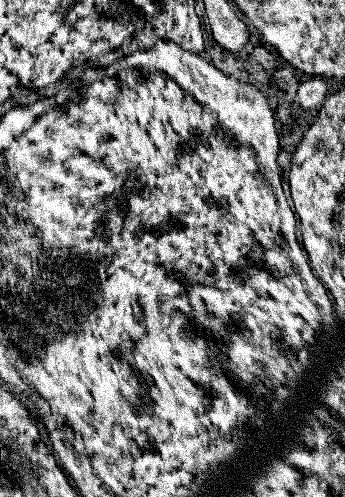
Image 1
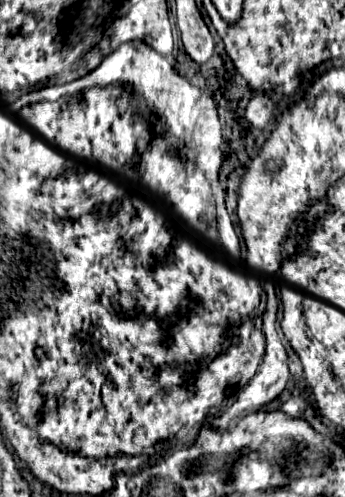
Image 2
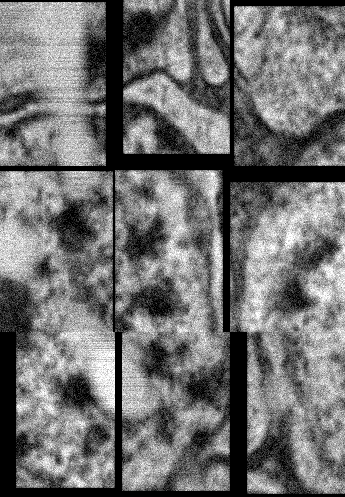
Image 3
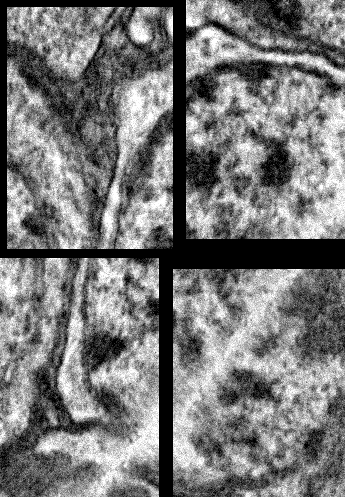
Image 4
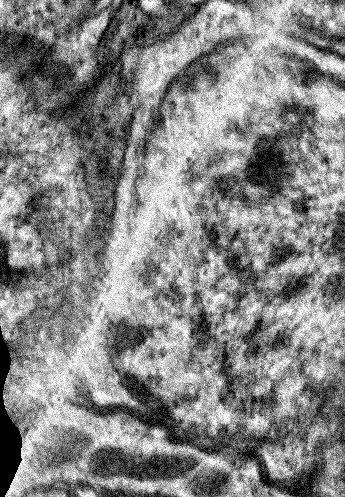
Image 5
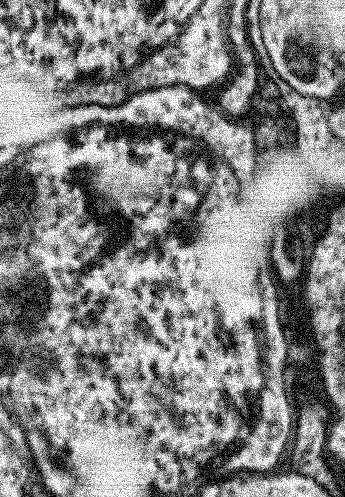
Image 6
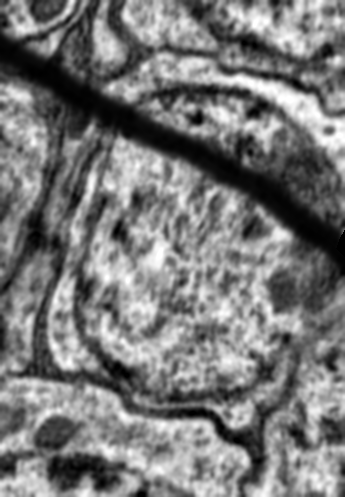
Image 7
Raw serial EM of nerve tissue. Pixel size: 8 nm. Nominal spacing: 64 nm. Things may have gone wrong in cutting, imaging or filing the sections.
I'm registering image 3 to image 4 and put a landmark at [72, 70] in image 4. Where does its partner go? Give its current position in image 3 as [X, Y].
[285, 132]

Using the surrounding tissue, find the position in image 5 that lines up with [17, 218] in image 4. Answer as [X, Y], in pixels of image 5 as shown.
[20, 200]

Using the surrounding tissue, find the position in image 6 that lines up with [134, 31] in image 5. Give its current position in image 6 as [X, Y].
[262, 110]

